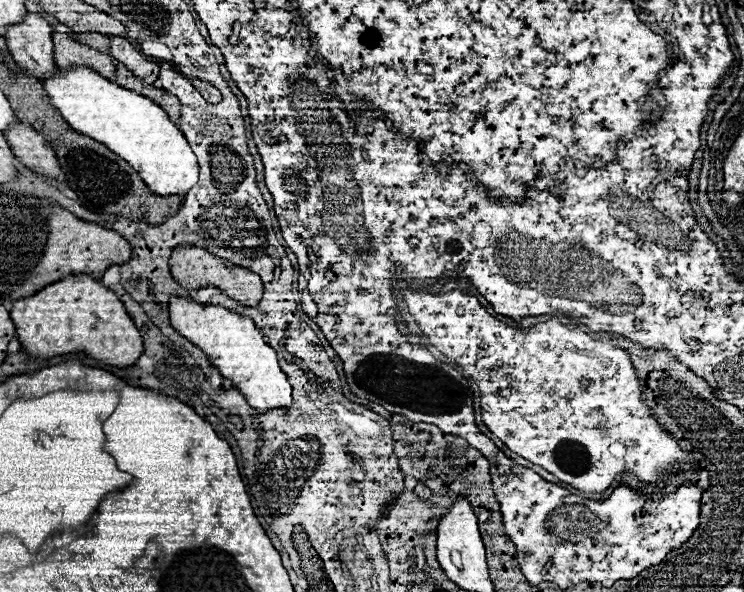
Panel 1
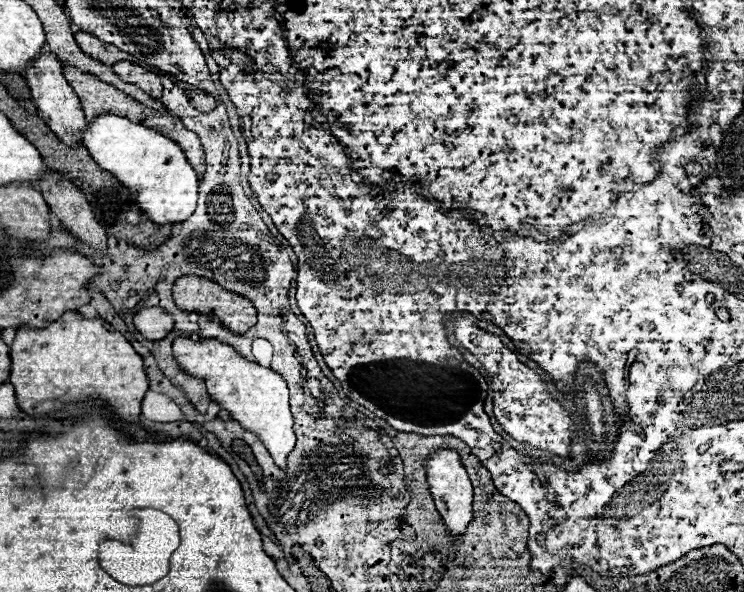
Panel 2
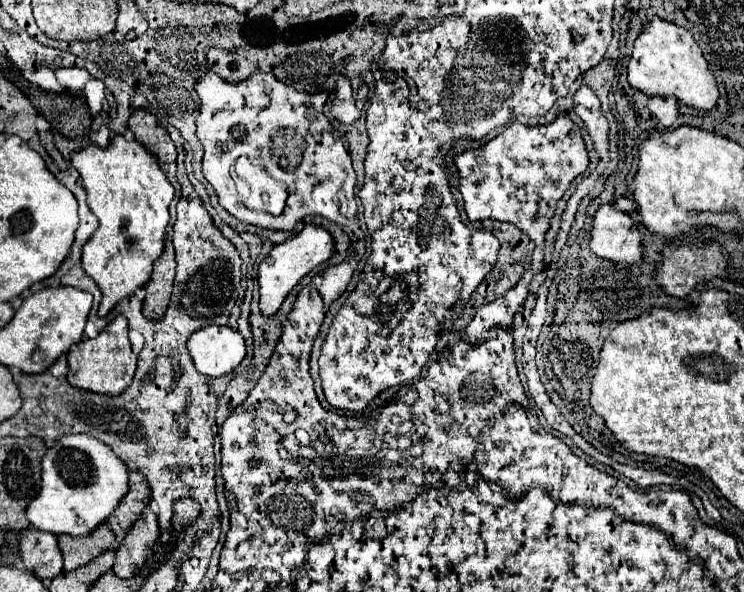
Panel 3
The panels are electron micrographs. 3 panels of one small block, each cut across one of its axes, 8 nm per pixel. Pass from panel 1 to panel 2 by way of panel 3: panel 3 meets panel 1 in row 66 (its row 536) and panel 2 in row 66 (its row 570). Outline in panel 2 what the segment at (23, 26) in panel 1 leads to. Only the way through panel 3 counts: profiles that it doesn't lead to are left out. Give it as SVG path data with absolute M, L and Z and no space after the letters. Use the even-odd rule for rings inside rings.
M42 52L36 56L36 60L32 62L30 68L26 68L24 78L30 86L32 92L32 100L38 106L38 112L42 116L42 120L50 126L50 130L64 140L64 144L68 144L68 148L78 148L82 144L82 132L88 126L80 100L74 94L74 90L68 86L64 74L62 74L62 64L56 60L56 56L52 52Z

